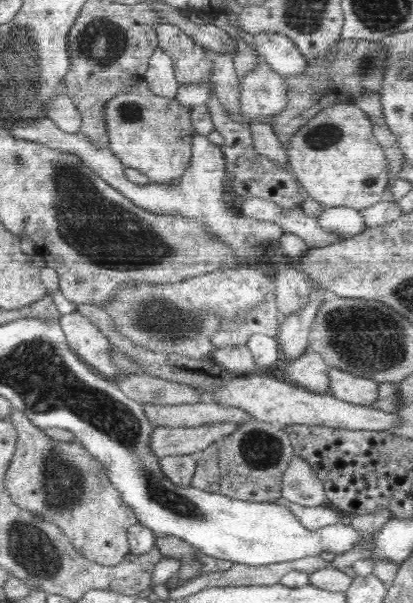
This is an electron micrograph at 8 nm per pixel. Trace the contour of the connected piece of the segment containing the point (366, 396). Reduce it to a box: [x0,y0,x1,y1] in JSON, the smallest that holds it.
[328,367,378,406]

